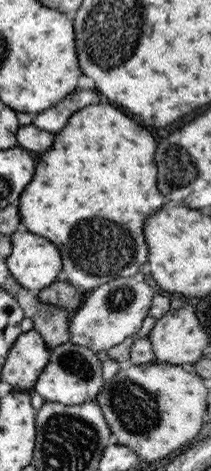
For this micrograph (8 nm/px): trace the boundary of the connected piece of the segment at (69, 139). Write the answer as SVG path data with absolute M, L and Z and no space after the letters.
M90 105L76 111L64 125L64 131L54 135L50 151L36 159L34 177L17 197L20 225L56 246L62 261L62 278L82 293L112 279L131 277L146 263L148 248L142 227L144 221L164 205L156 189L154 151L156 139L136 121L120 115L120 111L110 105Z

